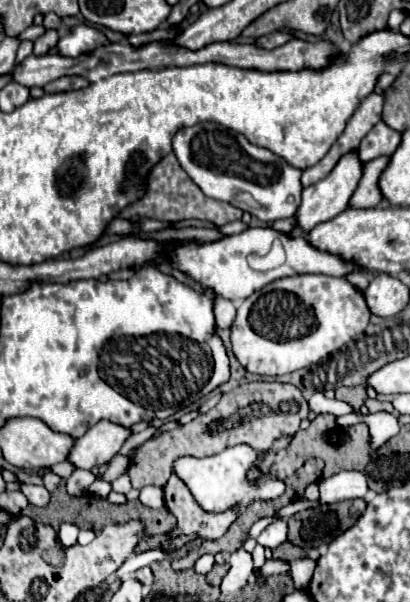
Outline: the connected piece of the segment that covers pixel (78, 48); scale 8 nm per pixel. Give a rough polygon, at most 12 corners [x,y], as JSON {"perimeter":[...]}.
{"perimeter":[[74,25],[58,41],[62,55],[78,57],[110,43],[90,25]]}

